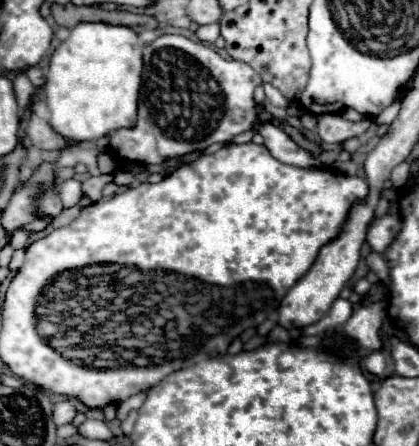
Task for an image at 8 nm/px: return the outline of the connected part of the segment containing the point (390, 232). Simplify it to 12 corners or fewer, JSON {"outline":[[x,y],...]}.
{"outline":[[397,215],[377,219],[367,231],[367,243],[381,255],[401,231]]}

